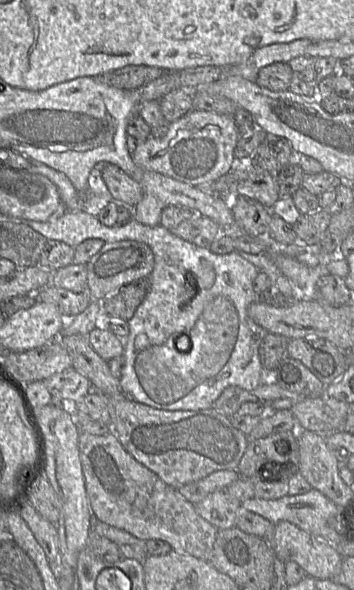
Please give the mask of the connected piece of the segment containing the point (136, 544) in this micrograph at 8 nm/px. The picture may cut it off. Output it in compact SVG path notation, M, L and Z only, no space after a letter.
M94 517L93 532L100 534L116 543L123 558L132 558L143 561L148 556L146 541L129 532L108 525Z

